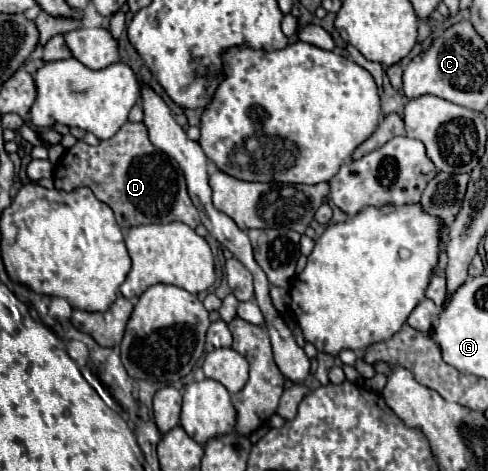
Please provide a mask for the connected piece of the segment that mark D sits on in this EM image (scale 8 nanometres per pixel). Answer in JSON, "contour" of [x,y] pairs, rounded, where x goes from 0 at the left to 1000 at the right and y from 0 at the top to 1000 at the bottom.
{"contour":[[[256,259],[232,293],[207,297],[203,310],[182,310],[162,297],[117,344],[109,382],[113,399],[133,408],[182,395],[191,412],[236,450],[248,484],[342,471],[375,471],[404,484],[412,476],[408,450],[383,412],[367,348],[305,301],[301,268],[293,259]]]}

